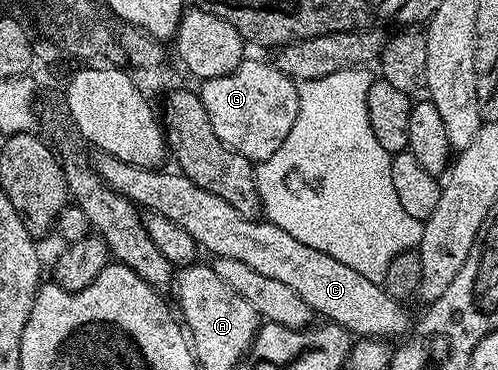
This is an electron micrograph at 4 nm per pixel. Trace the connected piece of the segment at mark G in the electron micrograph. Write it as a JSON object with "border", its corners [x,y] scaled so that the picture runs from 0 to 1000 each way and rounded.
{"border":[[[506,151],[492,154],[488,168],[454,205],[430,205],[408,214],[400,224],[398,251],[406,270],[406,292],[414,292],[414,314],[422,314],[422,338],[430,343],[430,368],[446,378],[470,411],[494,422],[510,443],[520,443],[550,422],[574,378],[582,346],[590,346],[590,314],[598,308],[596,224],[572,205],[544,165],[520,168]]]}

